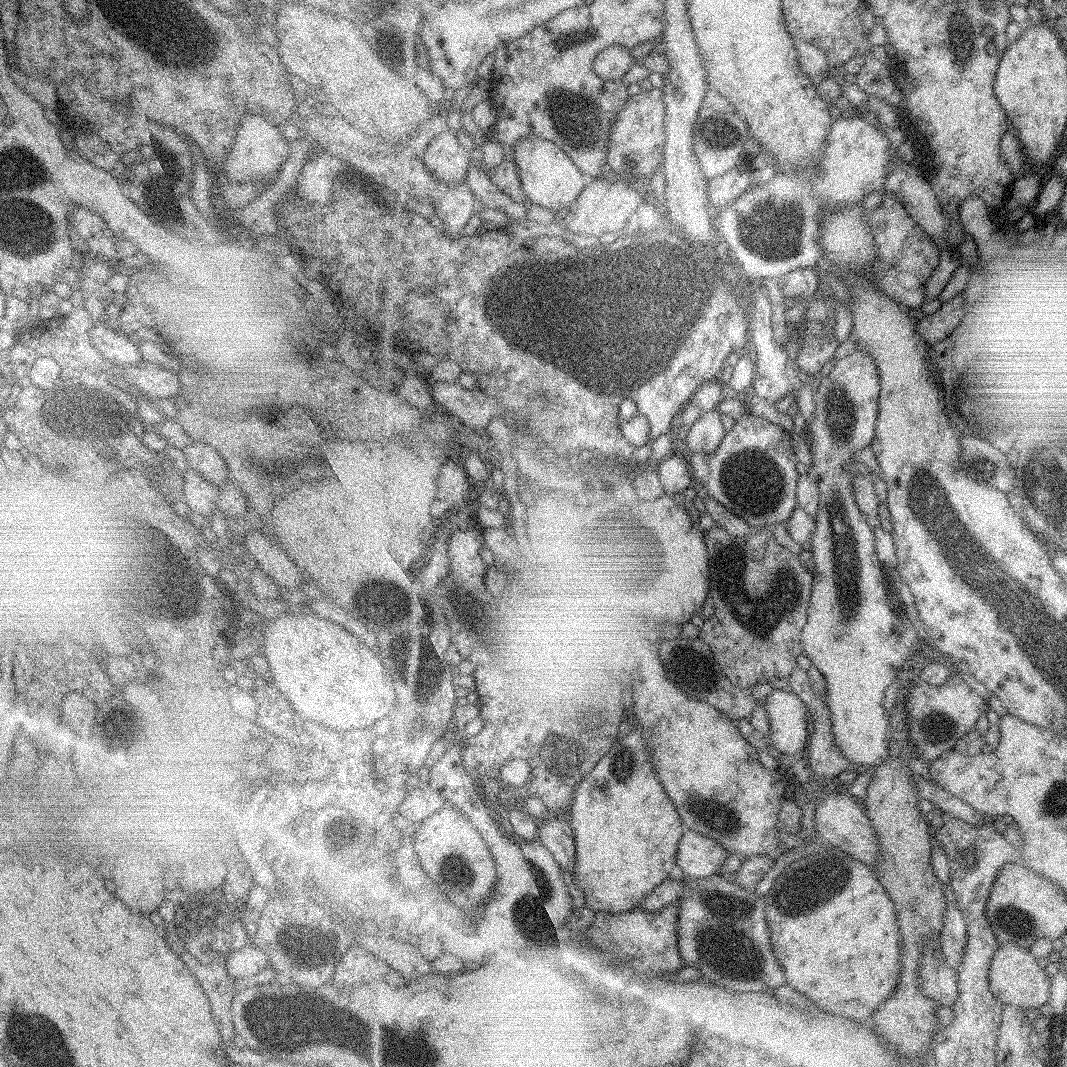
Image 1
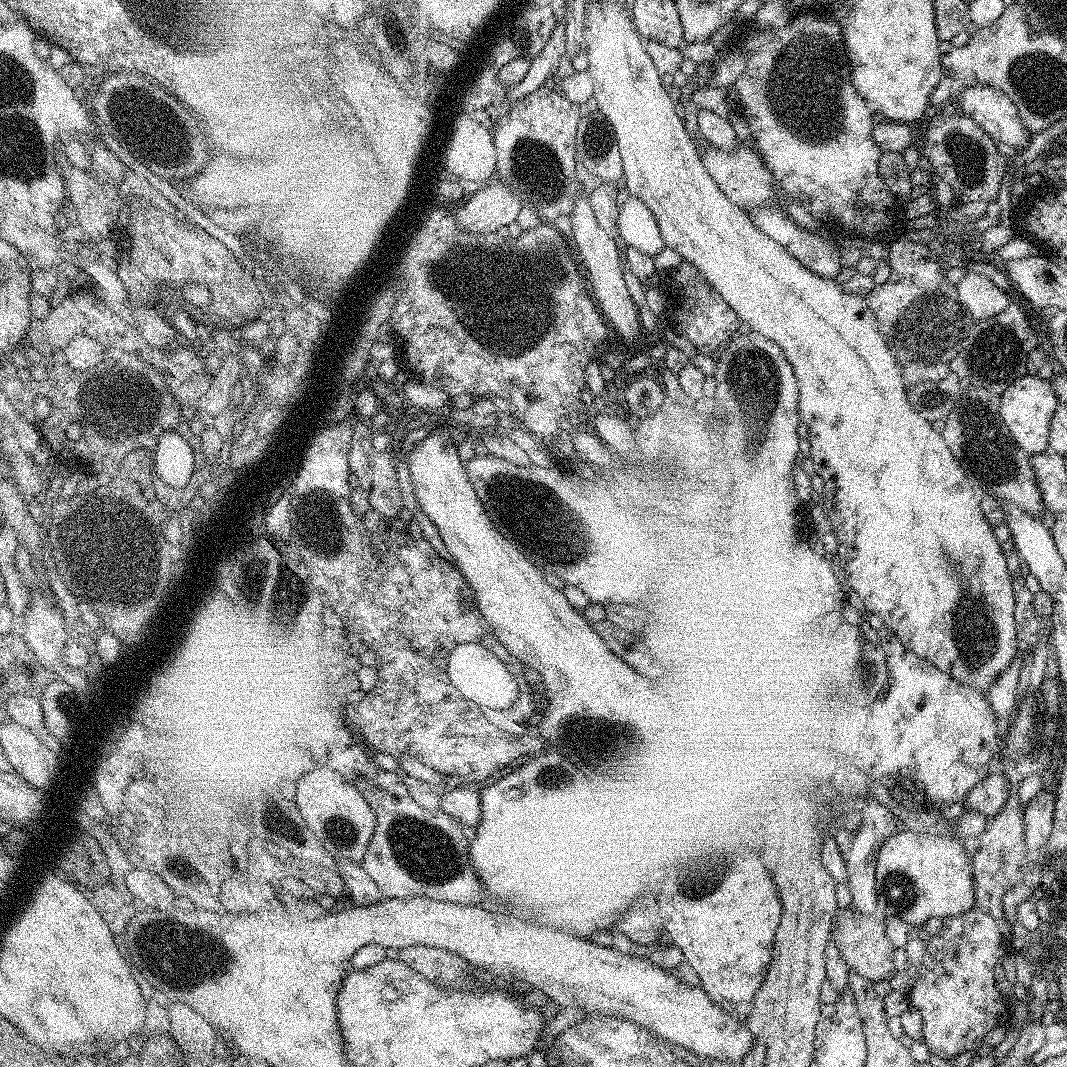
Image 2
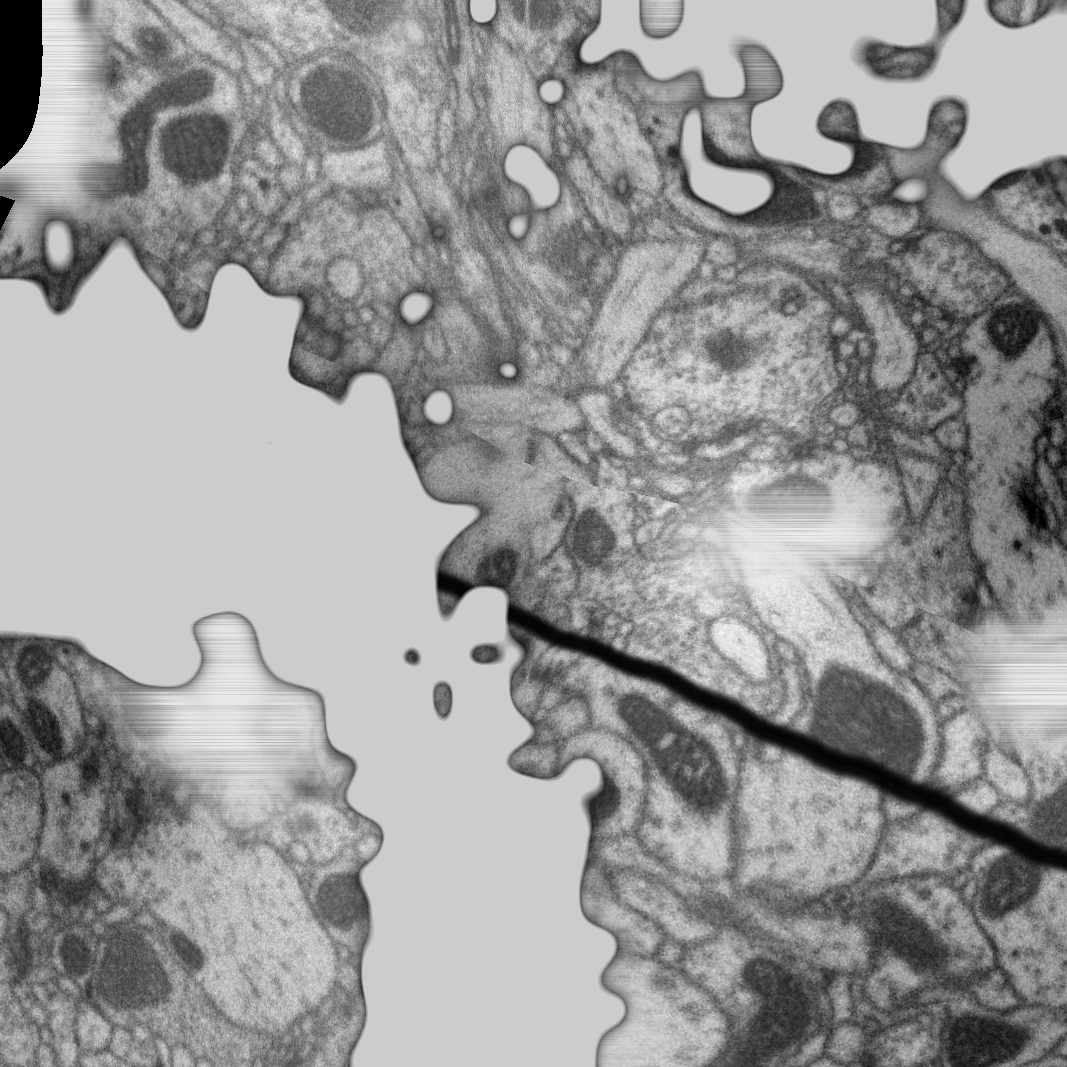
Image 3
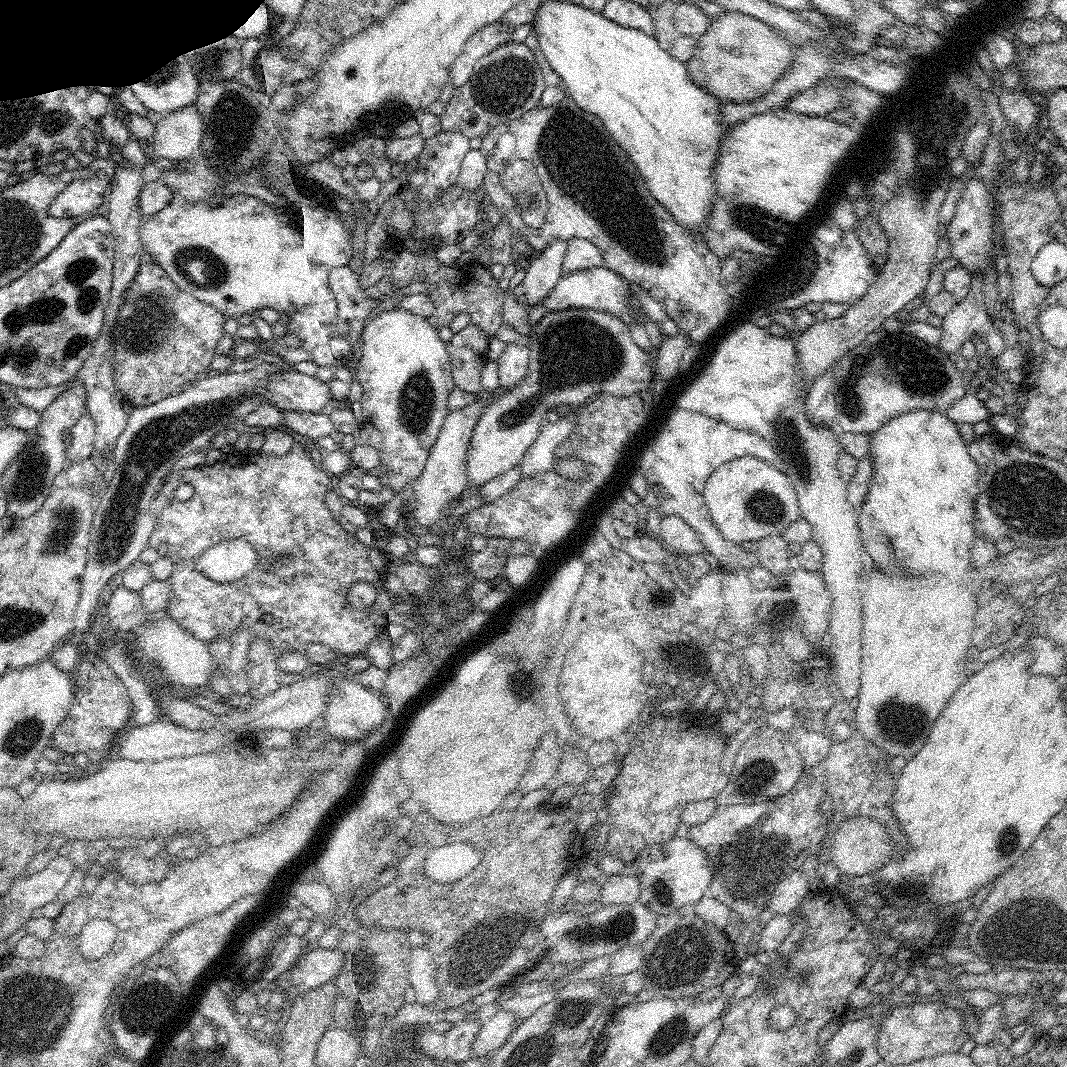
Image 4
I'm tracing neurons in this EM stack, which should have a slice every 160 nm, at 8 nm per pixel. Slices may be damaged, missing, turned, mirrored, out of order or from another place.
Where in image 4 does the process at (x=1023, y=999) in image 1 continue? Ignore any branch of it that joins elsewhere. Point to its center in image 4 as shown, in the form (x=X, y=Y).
(x=739, y=50)

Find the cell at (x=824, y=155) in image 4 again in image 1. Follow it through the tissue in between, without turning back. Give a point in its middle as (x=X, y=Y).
(x=836, y=931)

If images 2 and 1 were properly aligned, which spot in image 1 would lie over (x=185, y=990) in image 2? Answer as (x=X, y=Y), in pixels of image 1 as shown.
(x=286, y=1056)

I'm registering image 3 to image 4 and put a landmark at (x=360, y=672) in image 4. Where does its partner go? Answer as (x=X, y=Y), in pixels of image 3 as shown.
(x=601, y=419)

